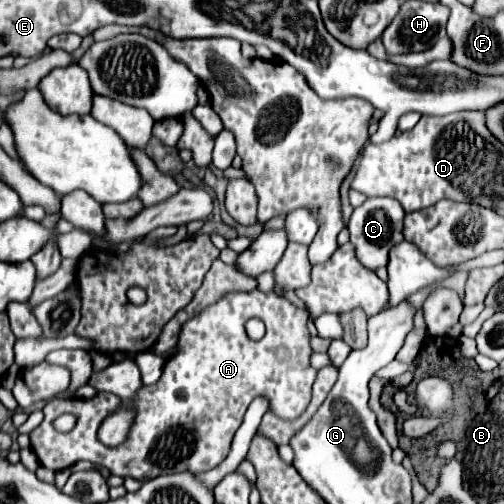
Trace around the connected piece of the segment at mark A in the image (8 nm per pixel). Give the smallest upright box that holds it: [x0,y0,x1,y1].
[31,292,317,480]

